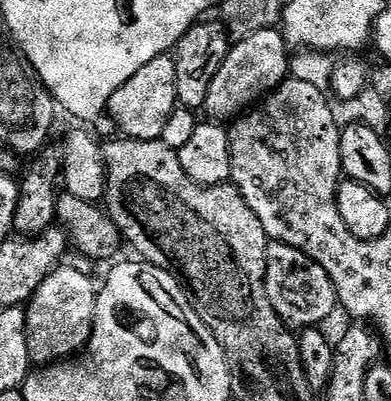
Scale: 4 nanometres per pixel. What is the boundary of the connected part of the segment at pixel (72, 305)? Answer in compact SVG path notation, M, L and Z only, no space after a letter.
M61 265L51 271L28 300L25 309L24 331L27 353L34 366L40 367L46 366L48 363L60 362L74 356L86 346L88 337L91 335L97 294L96 286L90 279L88 274L76 271L70 265Z

